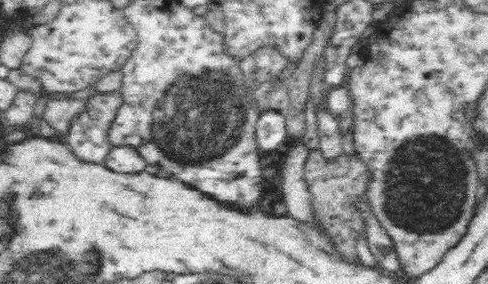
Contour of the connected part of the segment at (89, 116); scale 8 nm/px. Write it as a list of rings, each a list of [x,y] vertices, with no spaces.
[[[92,91],[90,94],[84,96],[88,106],[86,106],[86,110],[72,122],[70,130],[66,133],[66,138],[70,146],[78,148],[76,154],[78,154],[80,158],[84,158],[84,162],[94,162],[94,164],[96,164],[96,162],[103,163],[105,161],[104,156],[112,147],[112,144],[106,136],[107,127],[115,116],[116,110],[118,110],[122,104],[121,95],[119,91],[107,94]]]

